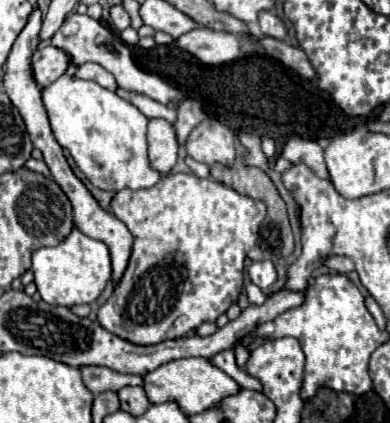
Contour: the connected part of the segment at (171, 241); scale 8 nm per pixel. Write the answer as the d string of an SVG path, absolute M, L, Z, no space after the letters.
M167 173L149 189L123 189L111 203L111 213L127 225L133 235L133 249L129 265L117 283L113 295L99 309L97 321L107 331L123 337L135 345L153 345L167 339L183 337L195 331L205 321L217 321L233 301L237 301L243 287L243 267L247 251L257 243L259 225L265 219L263 201L239 195L223 183L199 179L191 173Z

